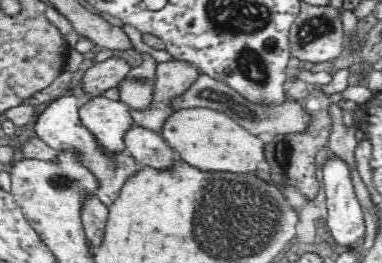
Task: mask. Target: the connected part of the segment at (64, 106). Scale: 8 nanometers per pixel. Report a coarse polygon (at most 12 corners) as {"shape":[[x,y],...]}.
{"shape":[[56,98],[37,115],[36,137],[73,149],[98,178],[109,206],[142,167],[126,149],[113,156],[82,126],[78,99]]}

